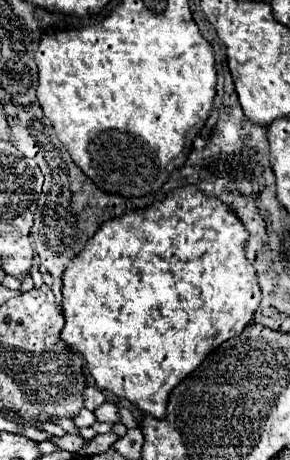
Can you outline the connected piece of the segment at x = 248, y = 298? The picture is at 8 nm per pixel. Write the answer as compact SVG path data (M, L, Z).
M194 185L174 189L162 201L102 223L100 231L68 263L62 275L62 309L66 317L62 339L84 355L100 389L128 399L140 411L162 419L170 391L204 359L196 353L198 343L212 339L212 345L218 347L240 335L260 305L258 275L246 259L246 243L248 231L232 207L206 197Z

